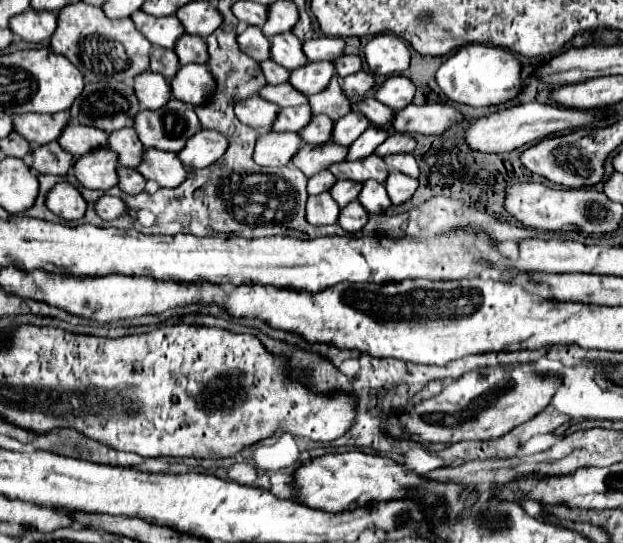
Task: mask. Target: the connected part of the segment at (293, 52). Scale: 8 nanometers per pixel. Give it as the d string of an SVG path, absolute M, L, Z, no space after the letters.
M287 32L287 34L283 34L283 36L275 36L275 38L271 38L271 56L273 56L273 60L279 64L279 66L283 66L283 68L287 68L287 70L297 70L297 68L301 68L301 66L305 66L309 60L307 60L307 56L303 54L303 50L301 50L301 42L299 42L299 38L293 34L293 32Z

